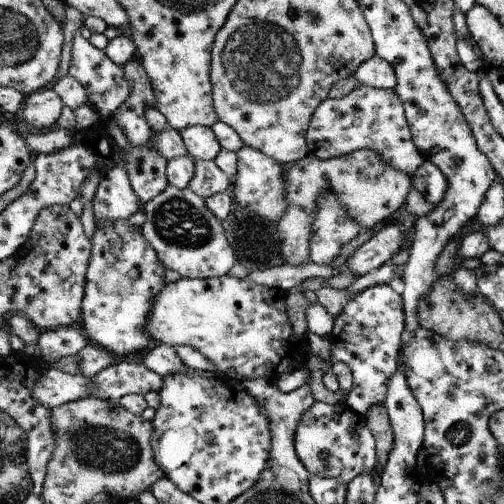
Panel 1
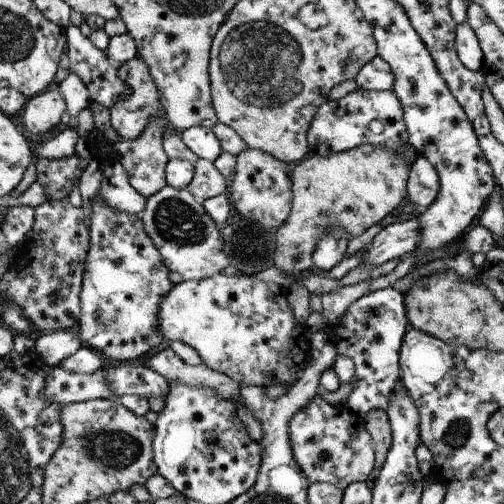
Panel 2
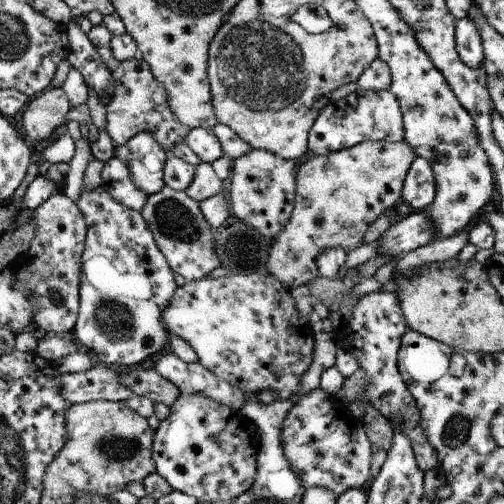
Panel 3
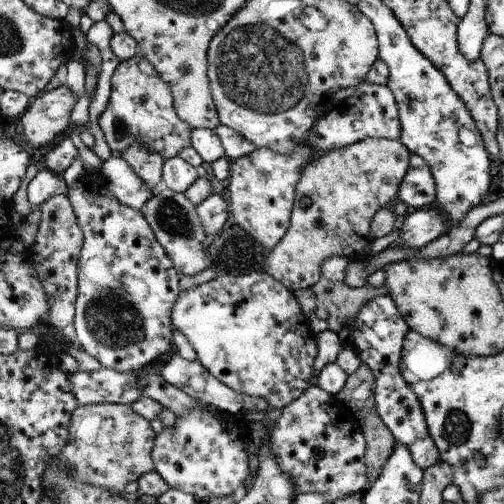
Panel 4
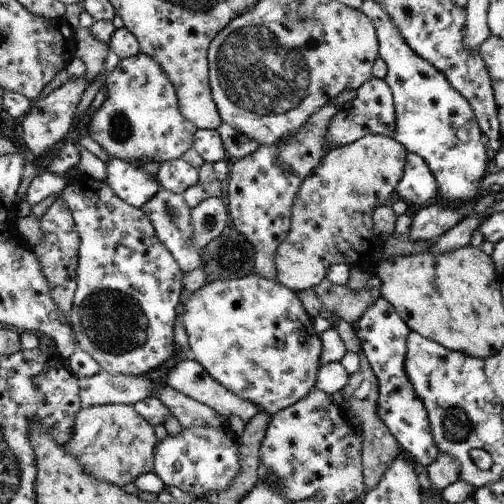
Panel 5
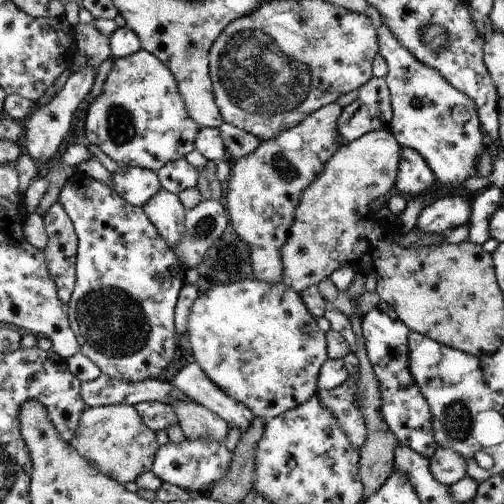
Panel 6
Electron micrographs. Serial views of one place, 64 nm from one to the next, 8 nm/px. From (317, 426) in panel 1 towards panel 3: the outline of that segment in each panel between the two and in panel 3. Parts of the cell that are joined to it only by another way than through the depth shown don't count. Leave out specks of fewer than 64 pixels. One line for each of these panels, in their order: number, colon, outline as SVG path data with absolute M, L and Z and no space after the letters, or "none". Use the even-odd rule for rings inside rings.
2: M315 394L315 398L289 422L289 440L295 464L309 484L331 484L345 490L355 482L367 482L373 470L373 442L365 432L365 422L353 414L345 402L327 404L325 398Z
3: M321 388L303 394L283 420L281 442L291 470L301 478L305 490L327 488L337 498L347 490L367 490L371 446L363 434L361 418L355 418L347 402L337 396L329 396Z

